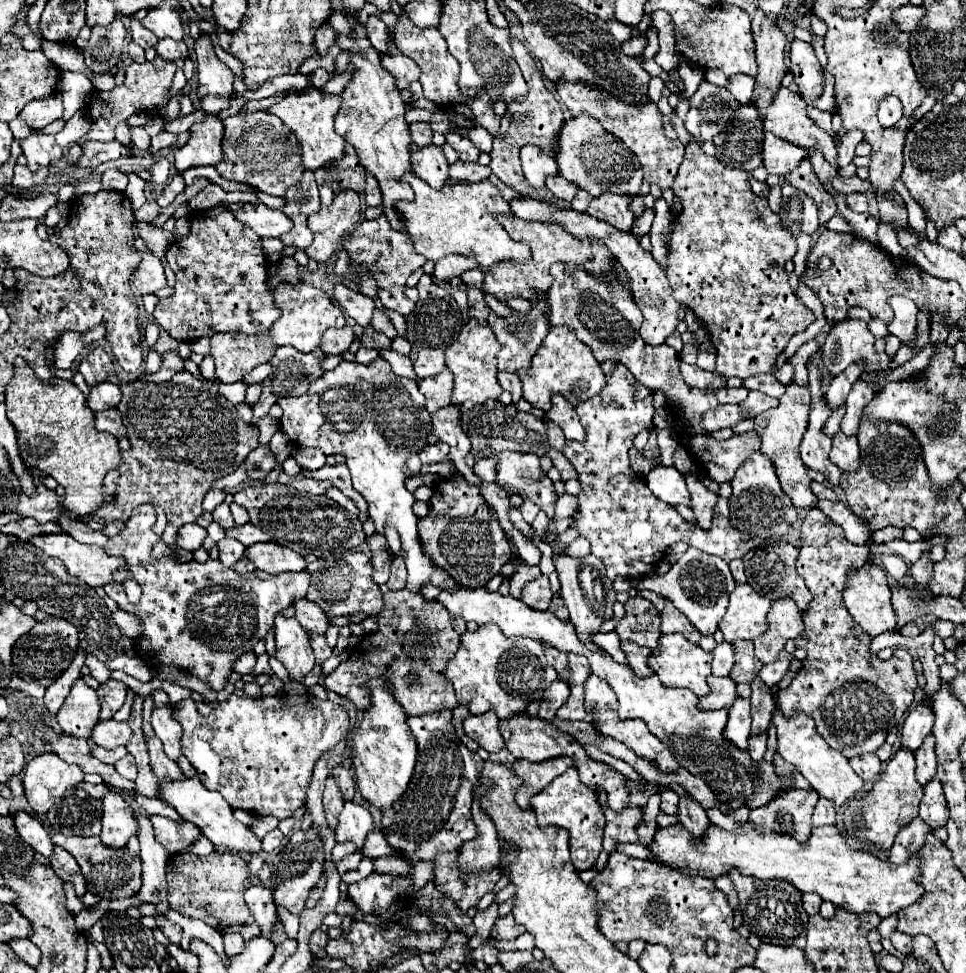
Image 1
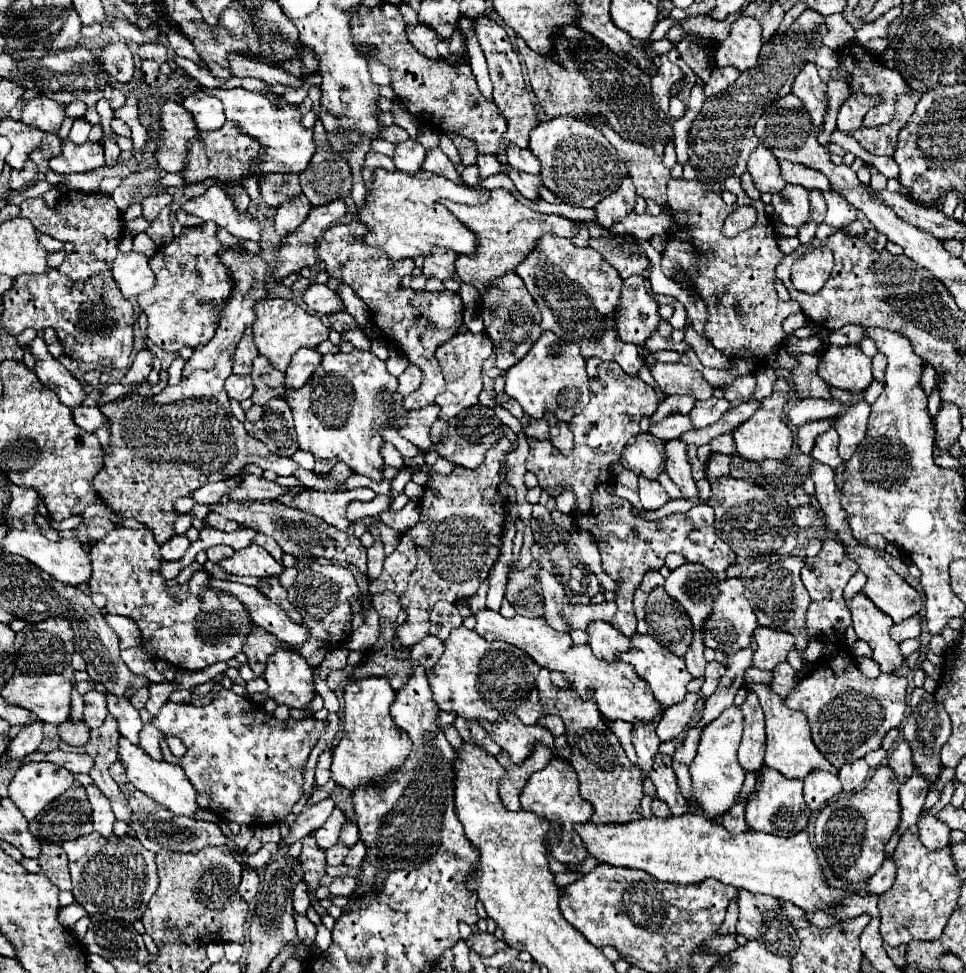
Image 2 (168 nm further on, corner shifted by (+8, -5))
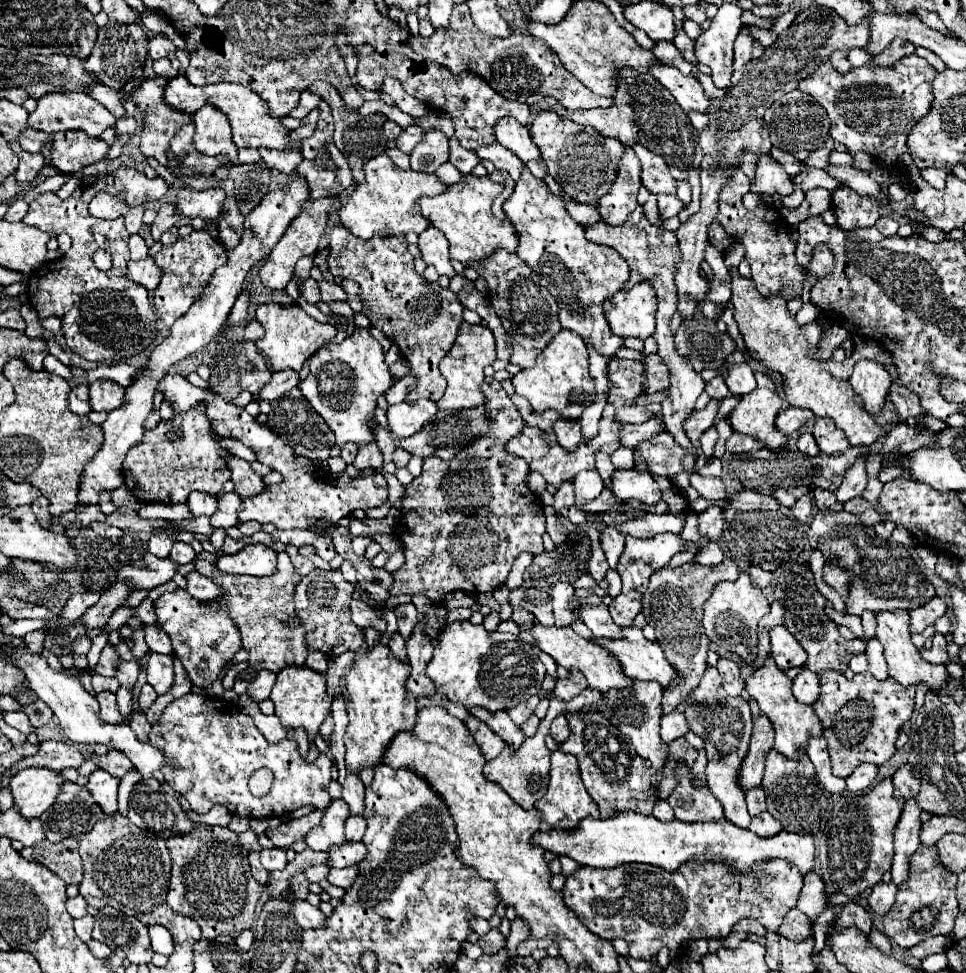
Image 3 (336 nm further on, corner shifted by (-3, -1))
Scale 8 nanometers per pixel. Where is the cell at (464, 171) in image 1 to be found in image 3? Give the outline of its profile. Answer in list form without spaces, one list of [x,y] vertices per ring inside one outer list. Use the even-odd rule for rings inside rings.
[[[424,130],[424,142],[410,154],[412,170],[434,174],[436,168],[448,162],[448,138],[440,130]]]

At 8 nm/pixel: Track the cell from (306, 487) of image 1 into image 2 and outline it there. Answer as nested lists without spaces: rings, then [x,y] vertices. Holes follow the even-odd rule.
[[[245,474],[241,486],[229,494],[231,500],[277,500],[281,494],[301,494],[299,486],[281,486],[277,482],[269,482],[265,478]]]

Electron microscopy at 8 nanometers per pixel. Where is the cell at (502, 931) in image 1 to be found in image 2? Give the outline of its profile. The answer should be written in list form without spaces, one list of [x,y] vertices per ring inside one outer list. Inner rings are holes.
[[[479,932],[479,934],[475,936],[473,944],[471,944],[471,950],[475,950],[475,952],[481,954],[481,956],[493,956],[493,954],[505,950],[505,948],[507,948],[507,942],[495,938],[495,936],[489,934],[489,932]]]

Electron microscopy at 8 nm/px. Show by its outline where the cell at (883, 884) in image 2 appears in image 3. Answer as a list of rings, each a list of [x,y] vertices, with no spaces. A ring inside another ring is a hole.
[[[878,882],[874,888],[872,888],[872,896],[868,898],[868,908],[872,910],[874,916],[878,918],[884,918],[884,914],[892,908],[892,902],[896,898],[896,892],[898,892],[898,886],[896,884],[884,884],[884,882]]]

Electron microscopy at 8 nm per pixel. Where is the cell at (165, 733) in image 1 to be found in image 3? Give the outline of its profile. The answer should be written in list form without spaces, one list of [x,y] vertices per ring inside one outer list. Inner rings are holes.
[[[152,654],[148,662],[148,684],[156,690],[156,694],[166,694],[174,682],[174,656]]]

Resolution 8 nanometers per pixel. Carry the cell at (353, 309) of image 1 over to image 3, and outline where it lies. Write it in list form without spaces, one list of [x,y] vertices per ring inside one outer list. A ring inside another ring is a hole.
[[[306,278],[302,284],[300,284],[300,292],[304,296],[306,302],[310,304],[316,304],[320,300],[320,290],[318,290],[318,284],[314,278]]]

